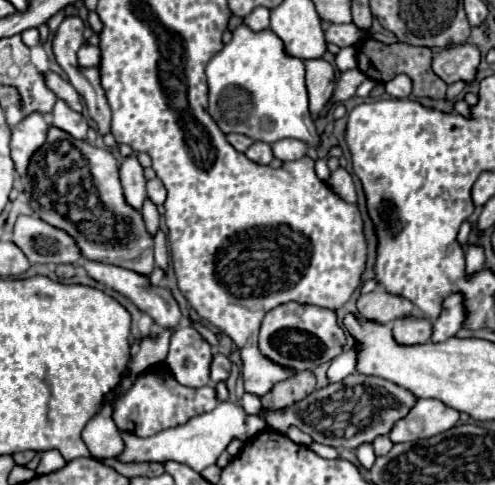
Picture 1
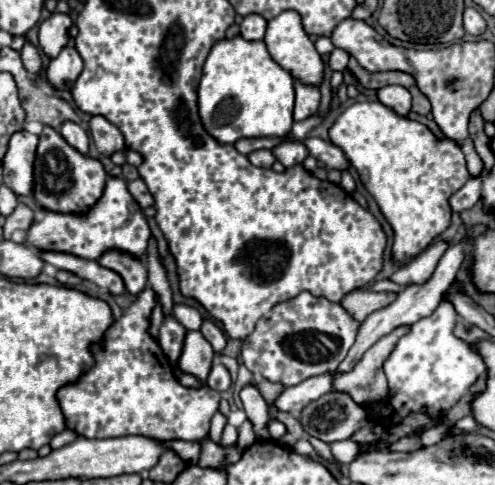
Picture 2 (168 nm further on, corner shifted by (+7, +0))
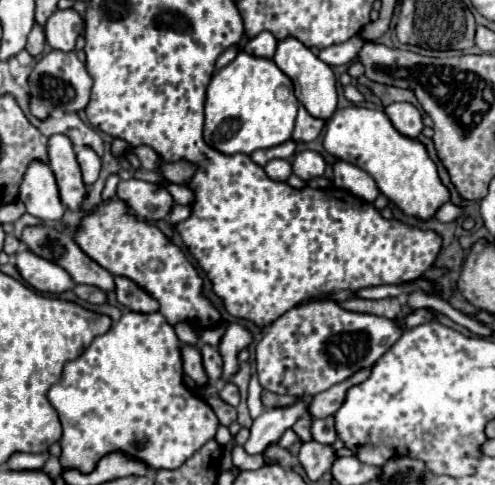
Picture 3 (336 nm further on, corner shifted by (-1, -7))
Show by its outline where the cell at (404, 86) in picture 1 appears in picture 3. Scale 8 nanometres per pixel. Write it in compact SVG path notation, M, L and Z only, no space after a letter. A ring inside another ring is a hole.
M392 103L388 105L386 109L386 115L390 117L392 125L404 135L404 137L410 137L410 139L416 139L424 125L422 125L422 117L420 117L420 111L410 105L410 103Z

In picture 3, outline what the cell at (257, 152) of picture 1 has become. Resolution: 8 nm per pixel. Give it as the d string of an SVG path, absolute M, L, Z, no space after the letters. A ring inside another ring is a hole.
M272 159L266 167L264 167L266 175L274 181L286 181L292 175L292 165L286 159Z

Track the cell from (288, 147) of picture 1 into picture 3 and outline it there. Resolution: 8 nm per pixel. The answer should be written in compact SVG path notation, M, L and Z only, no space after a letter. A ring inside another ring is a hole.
M302 151L294 157L292 169L302 181L308 181L308 179L314 179L314 177L322 177L324 169L326 169L326 163L318 153Z

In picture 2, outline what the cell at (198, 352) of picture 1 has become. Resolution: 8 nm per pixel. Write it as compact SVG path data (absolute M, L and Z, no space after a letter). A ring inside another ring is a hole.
M186 332L182 354L174 366L180 372L190 374L200 382L206 382L206 376L212 366L212 358L214 358L214 350L210 342L204 340L204 336L200 332Z

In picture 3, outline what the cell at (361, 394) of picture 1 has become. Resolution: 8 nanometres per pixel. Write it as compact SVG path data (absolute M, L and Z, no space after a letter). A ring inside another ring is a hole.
M326 417L326 419L316 419L310 427L312 439L318 443L334 443L336 441L336 431L334 431L334 417Z

